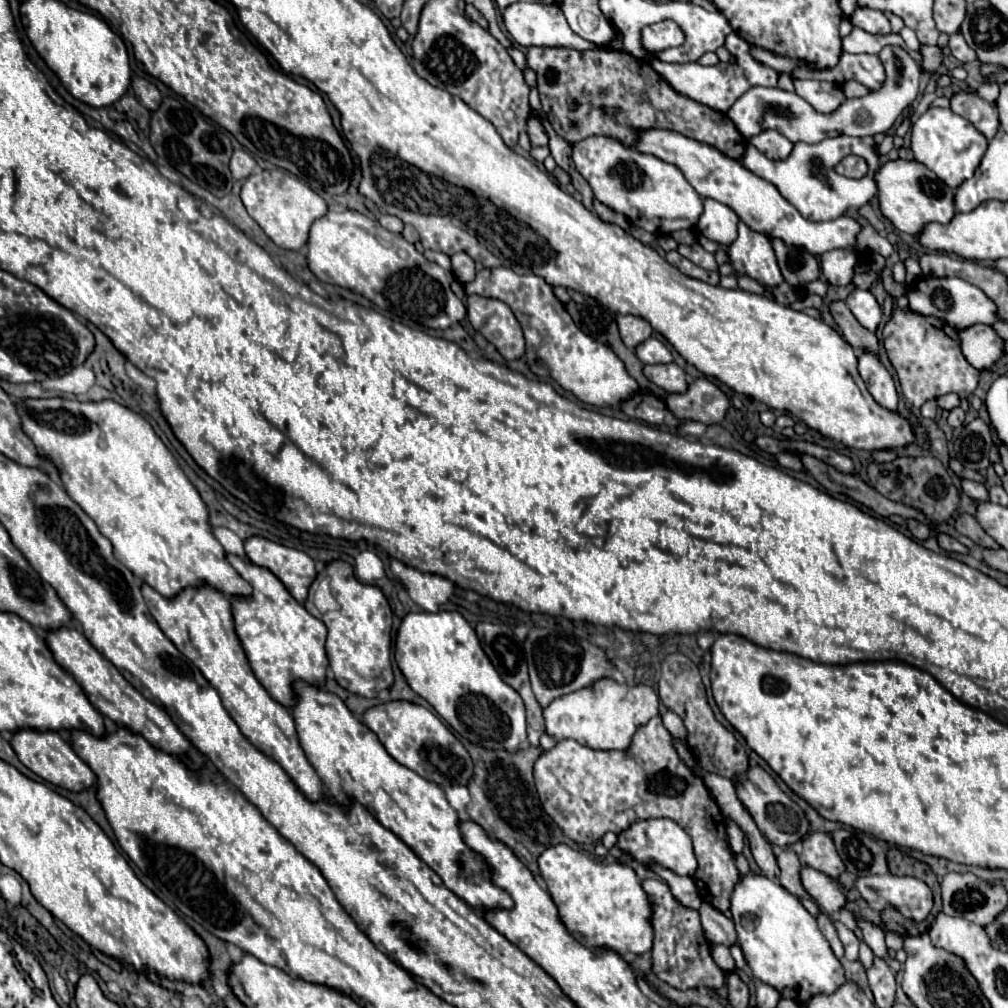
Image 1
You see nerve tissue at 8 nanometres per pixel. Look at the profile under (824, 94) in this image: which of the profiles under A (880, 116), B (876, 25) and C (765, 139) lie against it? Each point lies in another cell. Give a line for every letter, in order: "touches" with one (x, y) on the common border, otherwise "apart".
A: touches (816, 108)
B: apart
C: apart

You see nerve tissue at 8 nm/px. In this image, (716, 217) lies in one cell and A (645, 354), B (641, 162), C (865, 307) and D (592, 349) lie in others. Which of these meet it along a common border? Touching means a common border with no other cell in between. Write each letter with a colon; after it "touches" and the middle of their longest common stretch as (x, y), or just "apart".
A: apart
B: touches (700, 215)
C: apart
D: apart

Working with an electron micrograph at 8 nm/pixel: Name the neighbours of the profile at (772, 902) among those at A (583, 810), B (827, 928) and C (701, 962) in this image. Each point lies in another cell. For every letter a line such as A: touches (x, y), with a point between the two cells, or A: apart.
A: touches (731, 892)
B: touches (826, 940)
C: apart

